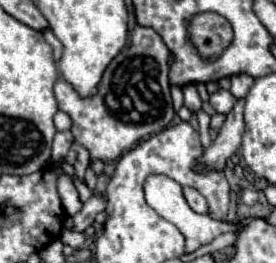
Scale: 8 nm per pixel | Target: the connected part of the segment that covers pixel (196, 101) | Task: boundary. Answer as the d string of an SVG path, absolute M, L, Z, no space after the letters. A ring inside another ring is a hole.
M188 84L188 86L182 88L182 92L184 92L184 106L190 108L194 114L200 112L200 108L202 108L202 100L200 100L196 88L194 88L192 84Z

